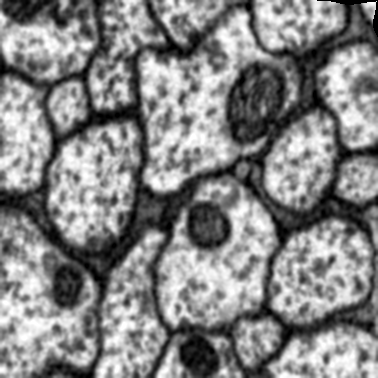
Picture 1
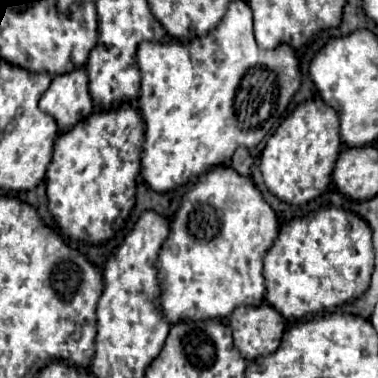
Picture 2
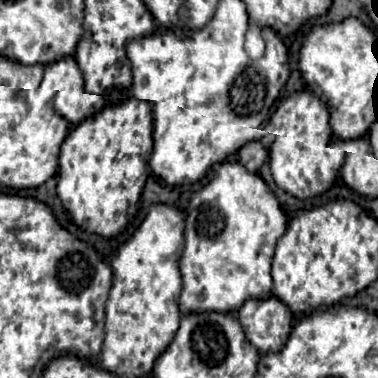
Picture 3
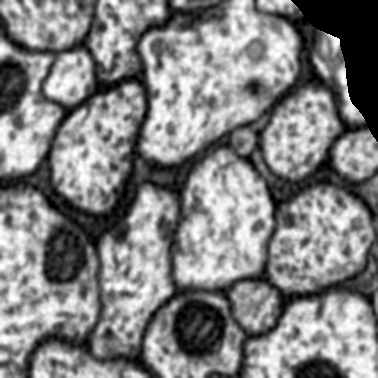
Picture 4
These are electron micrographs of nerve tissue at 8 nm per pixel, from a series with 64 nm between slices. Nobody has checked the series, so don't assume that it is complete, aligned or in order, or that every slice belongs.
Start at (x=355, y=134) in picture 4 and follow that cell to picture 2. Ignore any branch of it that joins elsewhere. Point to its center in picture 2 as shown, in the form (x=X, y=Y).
(x=359, y=174)

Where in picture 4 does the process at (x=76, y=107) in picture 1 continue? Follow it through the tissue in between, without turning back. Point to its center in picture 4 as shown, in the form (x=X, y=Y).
(x=73, y=79)

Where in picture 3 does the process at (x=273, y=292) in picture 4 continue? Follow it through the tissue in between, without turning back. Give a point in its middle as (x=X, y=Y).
(x=267, y=322)

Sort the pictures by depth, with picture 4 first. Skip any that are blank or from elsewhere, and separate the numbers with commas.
4, 3, 2, 1

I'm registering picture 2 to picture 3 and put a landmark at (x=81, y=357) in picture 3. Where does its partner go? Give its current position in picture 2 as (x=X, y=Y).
(x=72, y=355)

